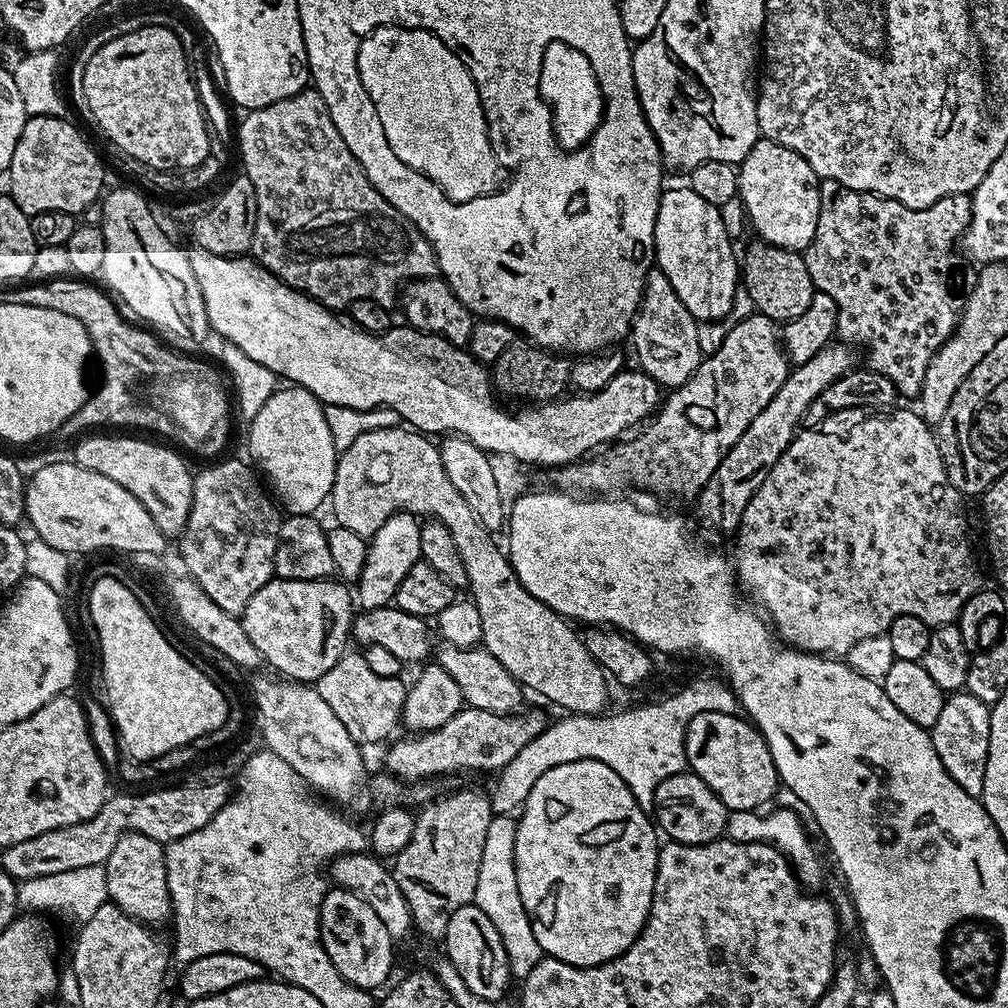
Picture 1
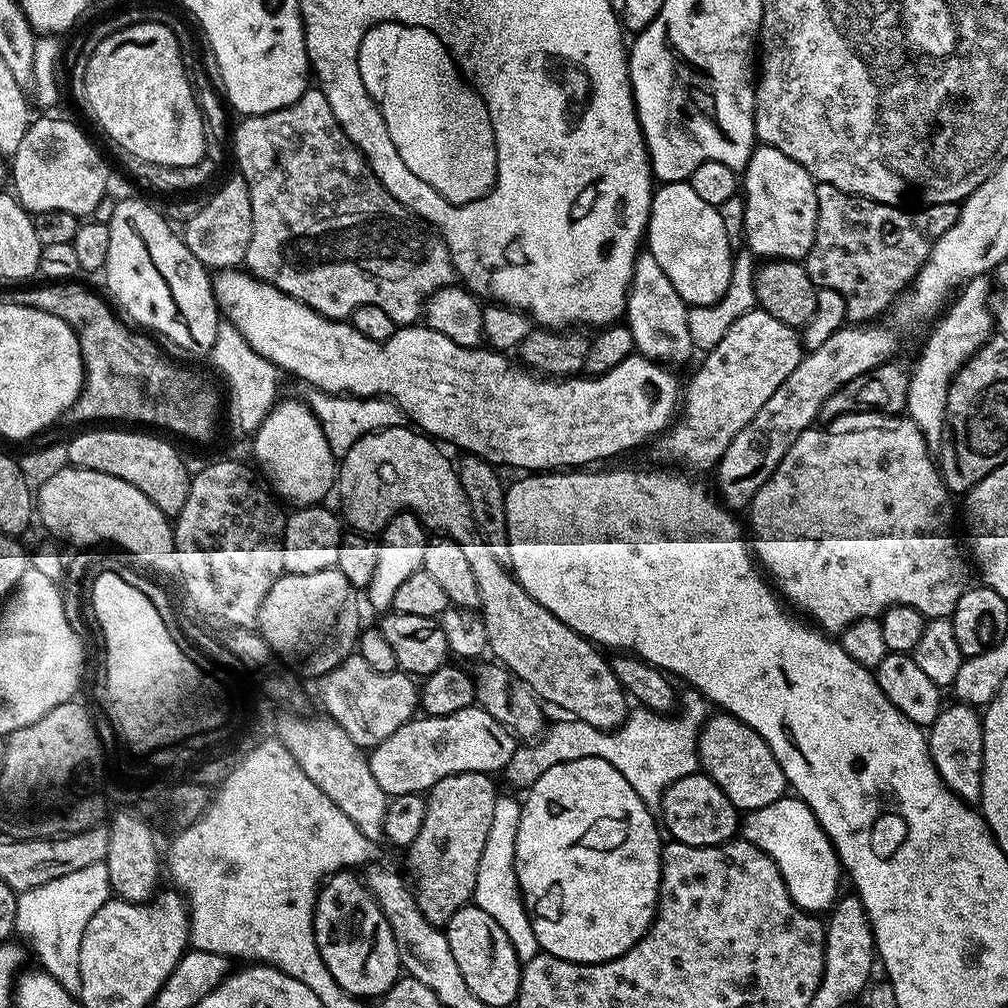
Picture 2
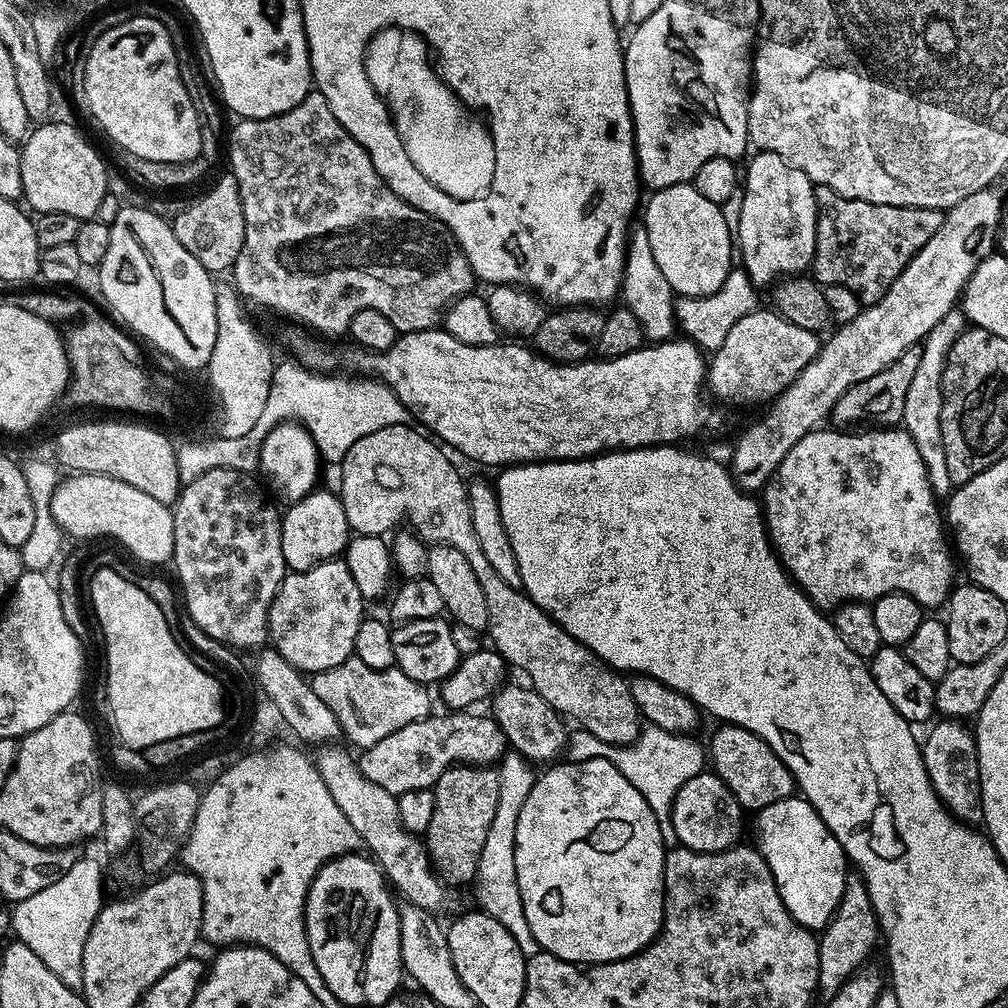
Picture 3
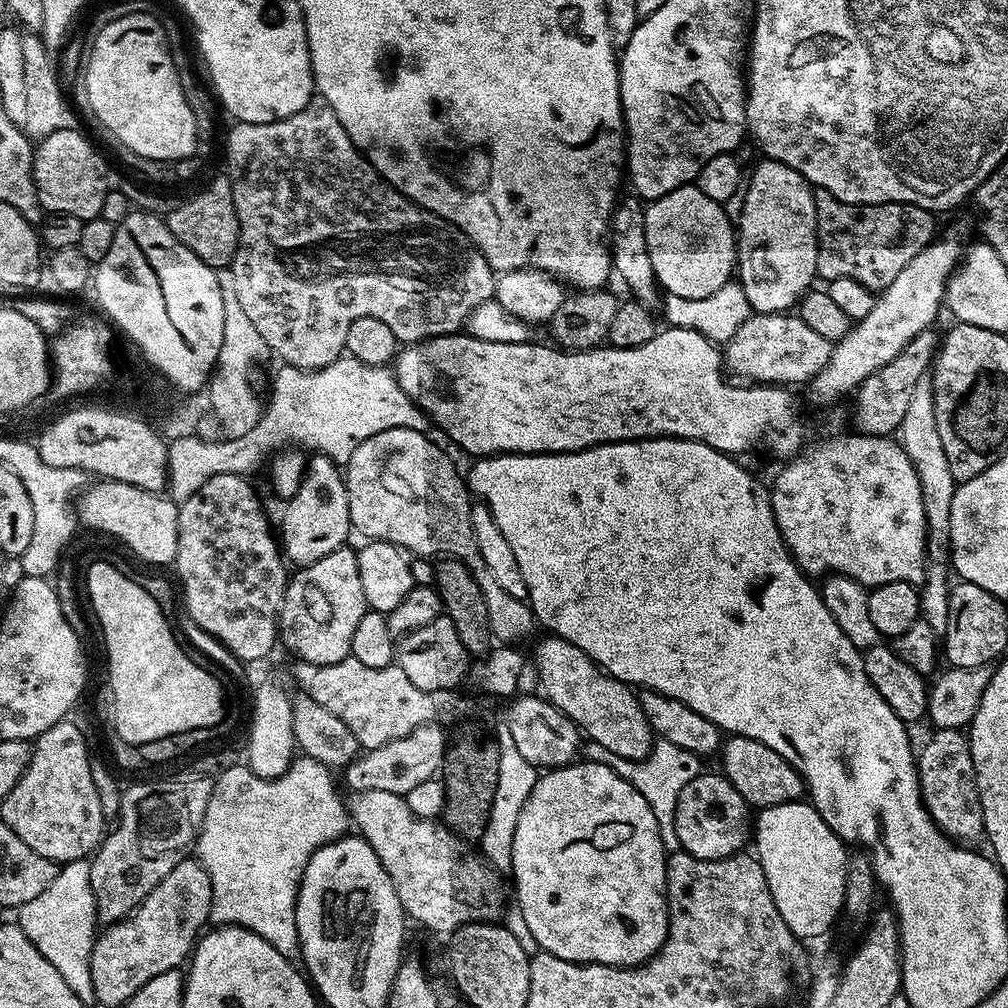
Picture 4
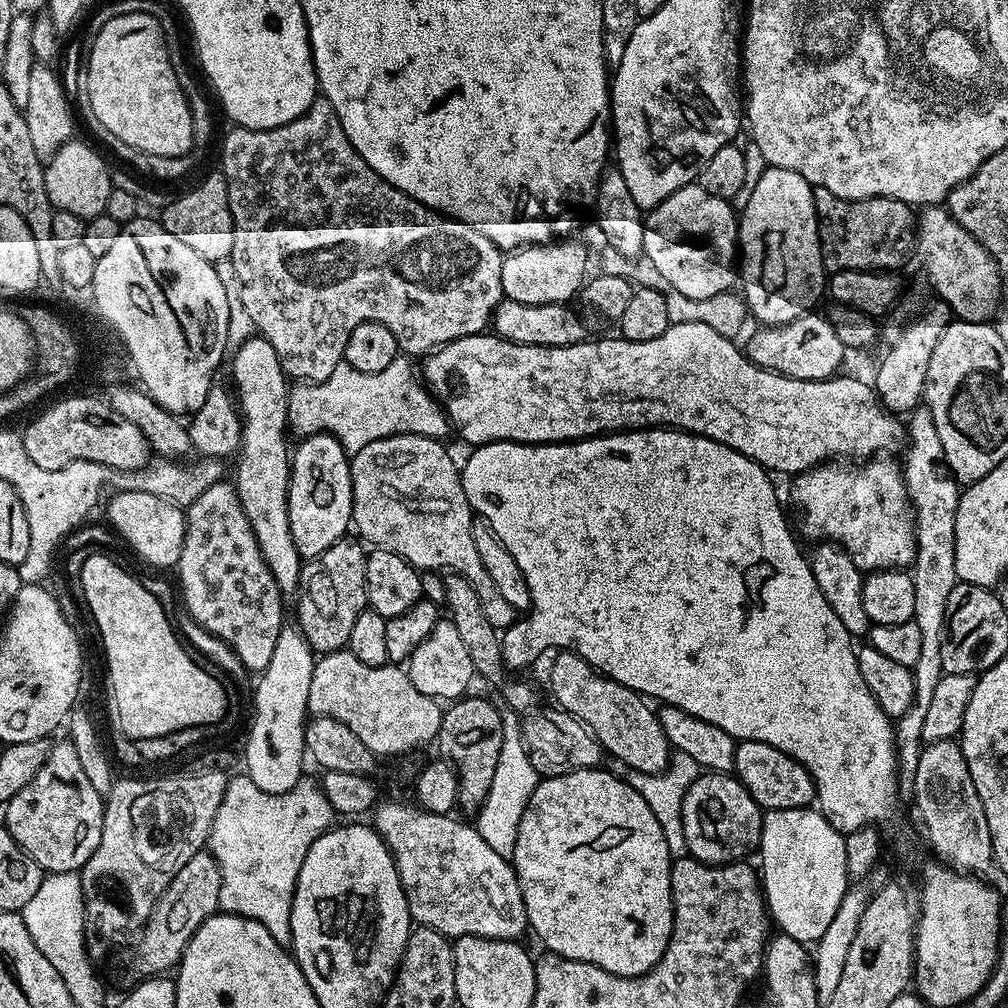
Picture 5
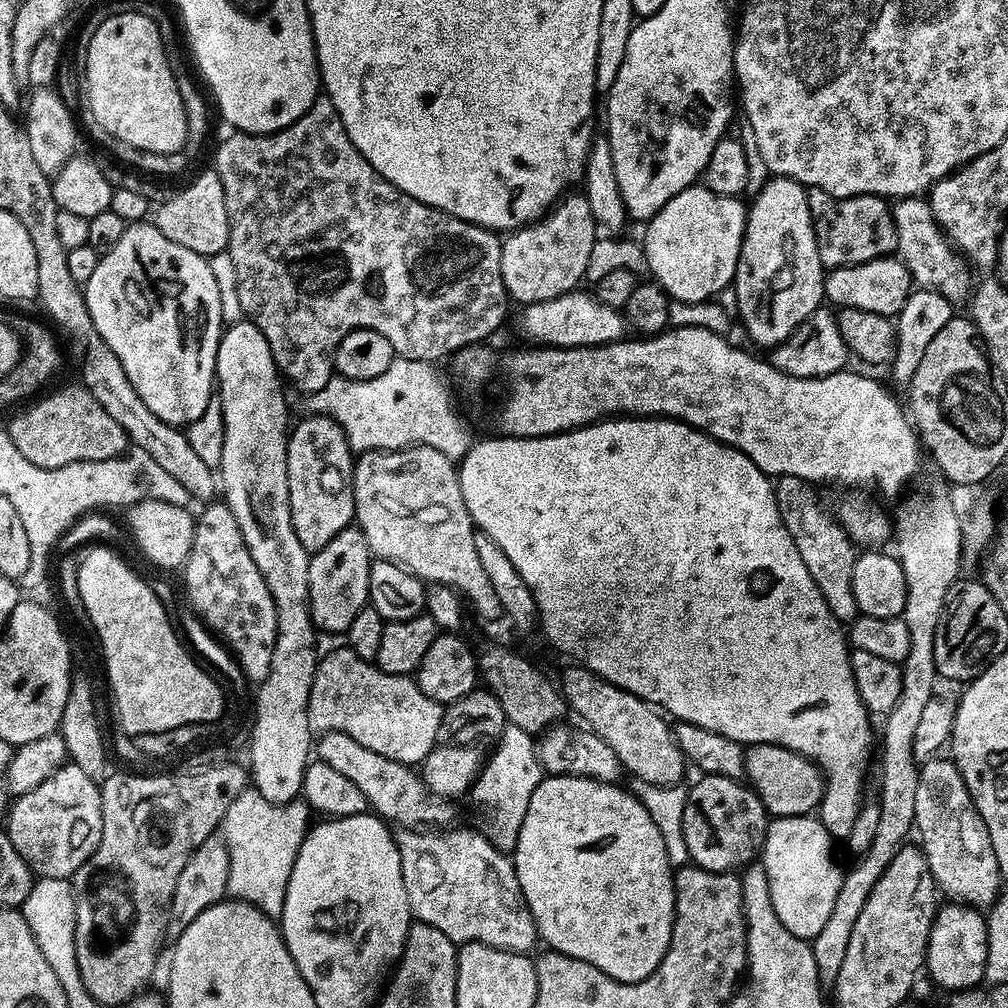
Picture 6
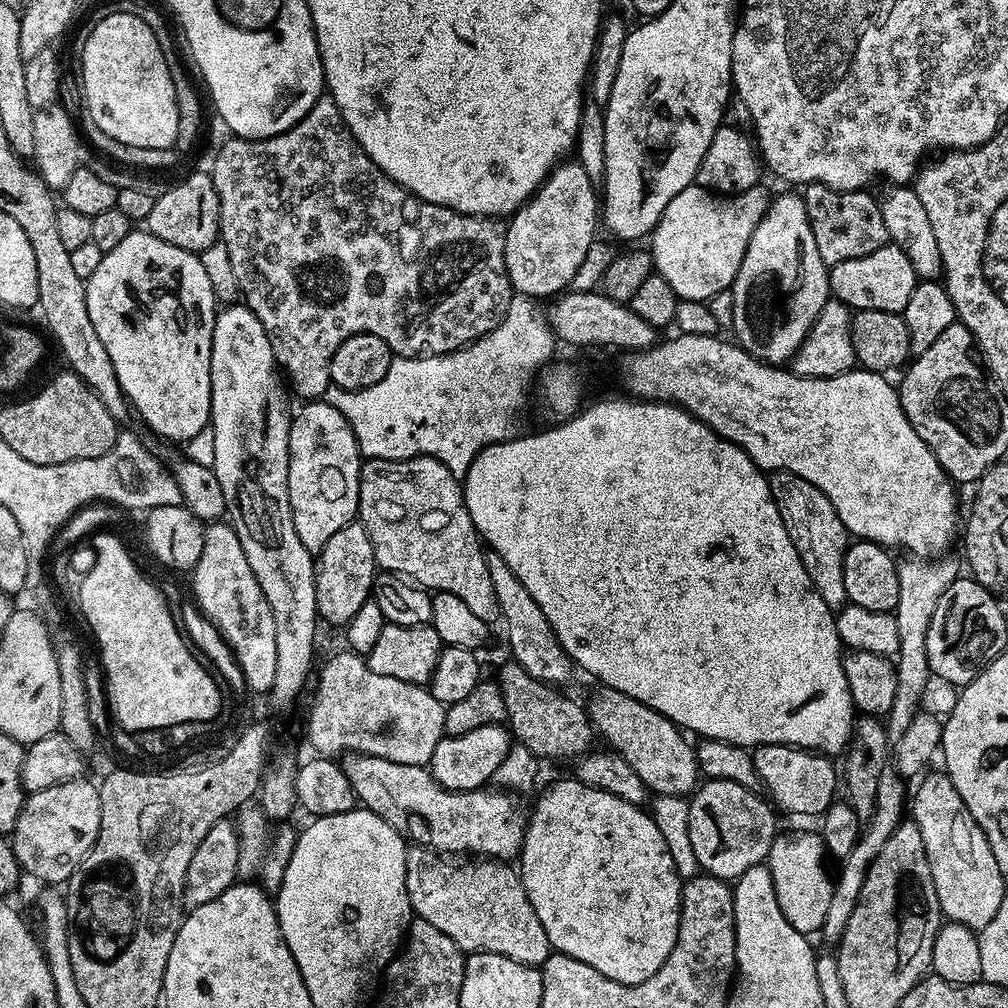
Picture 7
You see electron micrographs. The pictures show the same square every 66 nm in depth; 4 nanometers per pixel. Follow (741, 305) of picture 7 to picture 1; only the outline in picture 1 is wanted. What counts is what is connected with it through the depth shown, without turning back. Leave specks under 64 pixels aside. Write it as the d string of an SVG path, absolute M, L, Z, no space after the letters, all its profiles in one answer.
M759 139L756 145L746 154L746 158L738 165L740 173L739 203L744 203L748 211L748 220L757 232L759 239L765 244L773 244L791 252L803 253L814 238L814 230L820 217L820 177L814 174L810 162L802 158L794 150L779 144L777 140Z

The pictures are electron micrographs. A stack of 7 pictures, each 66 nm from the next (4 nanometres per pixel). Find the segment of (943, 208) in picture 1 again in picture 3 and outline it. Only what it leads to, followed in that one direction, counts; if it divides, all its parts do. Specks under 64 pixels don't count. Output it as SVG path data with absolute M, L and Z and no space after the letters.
M821 184L815 185L815 190L816 249L814 250L814 258L812 259L812 266L810 269L811 275L814 277L816 283L821 286L825 284L846 286L846 290L850 290L859 298L861 305L864 306L878 302L882 298L882 294L886 294L886 290L890 290L890 286L900 277L902 270L910 262L910 258L914 258L914 254L918 254L918 250L922 250L922 246L926 246L926 242L930 242L930 238L934 238L934 233L938 231L938 226L942 226L942 222L944 221L944 212L939 208L899 208L898 206L886 206L885 204L875 204L874 202L851 200Z

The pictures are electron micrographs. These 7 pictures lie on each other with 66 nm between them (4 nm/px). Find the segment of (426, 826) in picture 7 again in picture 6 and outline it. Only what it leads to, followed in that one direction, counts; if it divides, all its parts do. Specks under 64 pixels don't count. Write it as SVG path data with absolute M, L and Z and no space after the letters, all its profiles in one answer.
M323 733L315 741L314 752L318 759L326 762L326 766L338 770L338 774L345 778L350 778L350 782L354 782L354 786L362 790L369 809L379 816L381 821L391 822L400 828L415 829L421 826L448 826L455 821L452 820L456 816L455 803L433 796L409 765L400 764L382 754L374 754L374 750L366 750L366 746L362 746L362 742L354 742L350 734Z

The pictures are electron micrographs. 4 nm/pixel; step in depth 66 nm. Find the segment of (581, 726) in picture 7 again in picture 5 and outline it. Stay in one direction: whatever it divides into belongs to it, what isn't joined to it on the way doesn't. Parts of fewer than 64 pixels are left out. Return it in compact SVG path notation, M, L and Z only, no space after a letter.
M448 574L443 577L445 584L445 600L443 607L448 608L447 615L450 617L452 624L458 630L458 634L462 637L462 643L466 645L466 650L470 654L470 662L472 663L472 671L477 677L480 676L484 680L489 680L494 687L500 688L500 696L504 699L503 703L511 708L517 714L531 712L537 707L536 688L528 680L508 680L510 676L509 669L504 667L504 659L502 658L502 639L501 633L486 618L486 614L482 614L482 602L478 602L478 590L474 590L474 586L470 586L470 582L466 582L464 576Z

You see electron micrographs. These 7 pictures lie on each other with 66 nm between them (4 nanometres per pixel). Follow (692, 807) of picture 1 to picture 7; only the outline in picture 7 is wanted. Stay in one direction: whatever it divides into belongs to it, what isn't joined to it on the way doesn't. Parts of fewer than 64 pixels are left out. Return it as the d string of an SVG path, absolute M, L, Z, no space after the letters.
M705 779L691 793L688 805L690 846L694 846L694 858L698 858L701 869L707 875L735 882L739 876L746 874L746 870L750 870L750 866L767 861L768 851L778 835L778 827L777 813L763 795L736 781Z

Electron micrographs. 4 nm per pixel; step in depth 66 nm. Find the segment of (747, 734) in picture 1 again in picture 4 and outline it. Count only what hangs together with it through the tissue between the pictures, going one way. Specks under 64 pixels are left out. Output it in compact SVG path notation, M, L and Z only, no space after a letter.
M729 735L719 749L718 758L724 763L722 775L742 794L742 798L753 809L759 810L778 806L782 802L794 802L805 795L804 779L796 773L794 766L782 758L782 754L774 754L770 746L758 742L754 738Z

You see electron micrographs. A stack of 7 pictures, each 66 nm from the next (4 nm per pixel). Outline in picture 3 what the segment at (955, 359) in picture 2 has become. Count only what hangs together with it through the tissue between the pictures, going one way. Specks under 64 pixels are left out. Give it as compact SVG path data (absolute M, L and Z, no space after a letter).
M953 310L946 314L946 318L942 318L942 322L938 322L938 326L934 326L934 330L930 330L928 336L924 337L920 344L921 357L917 368L915 368L914 378L911 379L910 386L907 389L902 419L904 431L910 434L910 438L914 438L914 446L918 446L918 454L926 466L926 474L928 475L930 486L935 490L937 497L940 498L947 497L954 488L950 478L950 470L946 470L946 446L942 446L942 374L948 361L948 355L952 352L954 342L964 333L965 327L966 321L963 311Z

